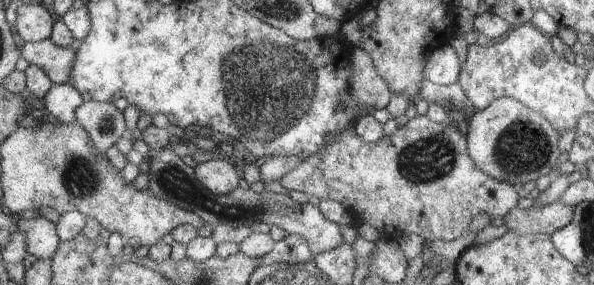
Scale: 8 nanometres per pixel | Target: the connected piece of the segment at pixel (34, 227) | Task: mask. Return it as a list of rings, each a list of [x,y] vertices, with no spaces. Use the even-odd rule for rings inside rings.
[[[39,215],[32,219],[18,217],[17,220],[18,228],[26,235],[28,253],[39,260],[51,261],[60,248],[56,225]]]

